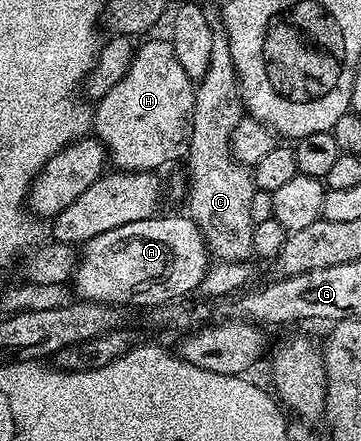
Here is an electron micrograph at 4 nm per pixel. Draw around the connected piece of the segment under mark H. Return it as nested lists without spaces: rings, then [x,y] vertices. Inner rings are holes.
[[[152,39],[144,44],[141,42],[126,77],[122,77],[122,81],[118,81],[97,102],[93,112],[93,132],[104,144],[107,156],[117,170],[155,172],[172,161],[181,160],[187,154],[193,133],[195,100],[195,82],[178,62],[171,42],[166,39]]]

